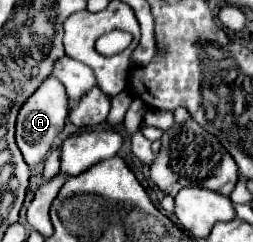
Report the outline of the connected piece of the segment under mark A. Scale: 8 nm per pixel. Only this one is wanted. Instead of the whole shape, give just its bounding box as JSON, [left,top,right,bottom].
[16,77,70,167]

